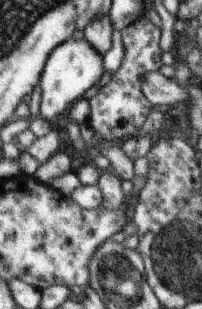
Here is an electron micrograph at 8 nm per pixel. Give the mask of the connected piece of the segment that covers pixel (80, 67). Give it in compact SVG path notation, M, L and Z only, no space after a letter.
M86 37L83 39L71 38L65 42L63 46L59 46L52 58L49 59L45 75L41 82L42 100L40 103L41 117L46 121L52 122L61 117L63 113L67 113L77 103L84 99L89 89L103 84L108 77L103 65L101 51L97 51L97 47L93 47L93 43L89 43Z

